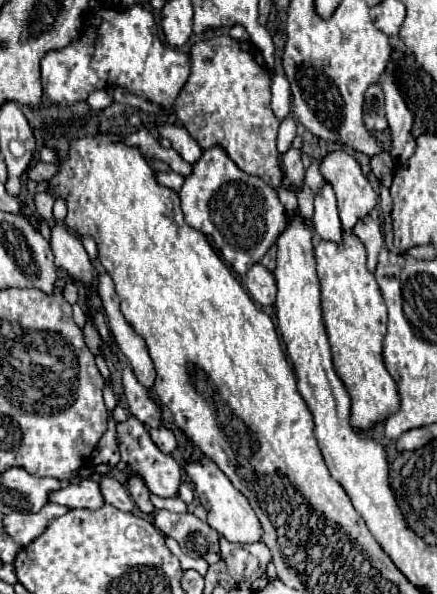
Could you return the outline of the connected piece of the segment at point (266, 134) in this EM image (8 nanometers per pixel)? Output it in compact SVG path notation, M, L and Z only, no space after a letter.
M218 35L208 41L200 41L190 49L190 61L192 61L192 73L182 87L178 99L176 99L176 115L180 123L192 133L192 137L200 143L202 149L208 149L210 145L222 145L224 151L230 155L230 159L246 173L262 177L270 187L280 185L280 167L278 167L278 149L276 149L276 137L278 137L278 125L280 119L270 109L270 85L272 77L266 67L266 61L256 45L236 41L228 35Z

